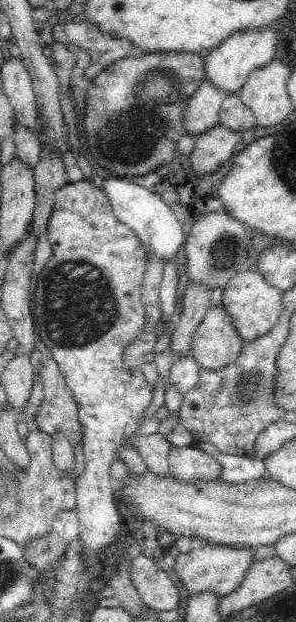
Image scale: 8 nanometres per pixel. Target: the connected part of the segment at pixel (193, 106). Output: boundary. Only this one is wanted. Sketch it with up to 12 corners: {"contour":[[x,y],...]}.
{"contour":[[205,77],[185,99],[185,132],[195,140],[218,124],[224,92]]}

